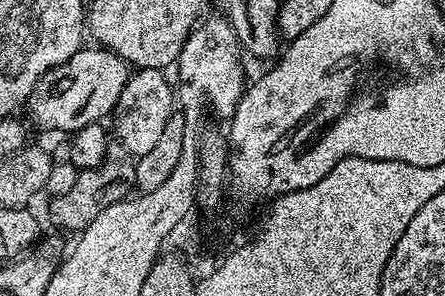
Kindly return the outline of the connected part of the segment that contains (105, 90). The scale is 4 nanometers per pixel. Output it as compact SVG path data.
M83 47L72 59L60 63L52 71L48 71L34 85L29 97L24 102L24 109L30 112L30 117L42 129L55 129L58 133L69 135L80 127L88 127L88 123L96 123L109 118L120 99L120 91L124 91L126 80L130 78L131 70L122 58L101 47Z

